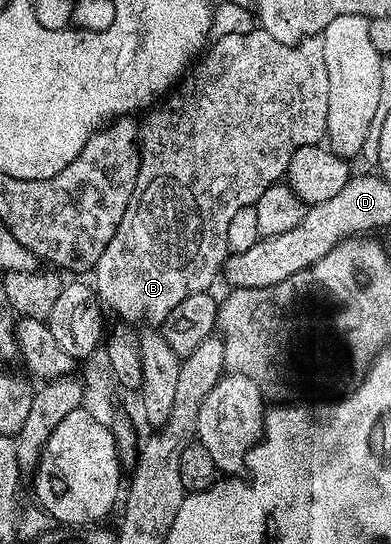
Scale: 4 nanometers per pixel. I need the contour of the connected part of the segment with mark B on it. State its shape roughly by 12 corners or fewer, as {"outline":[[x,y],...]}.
{"outline":[[224,34],[139,127],[97,299],[162,324],[323,143],[323,37]]}

